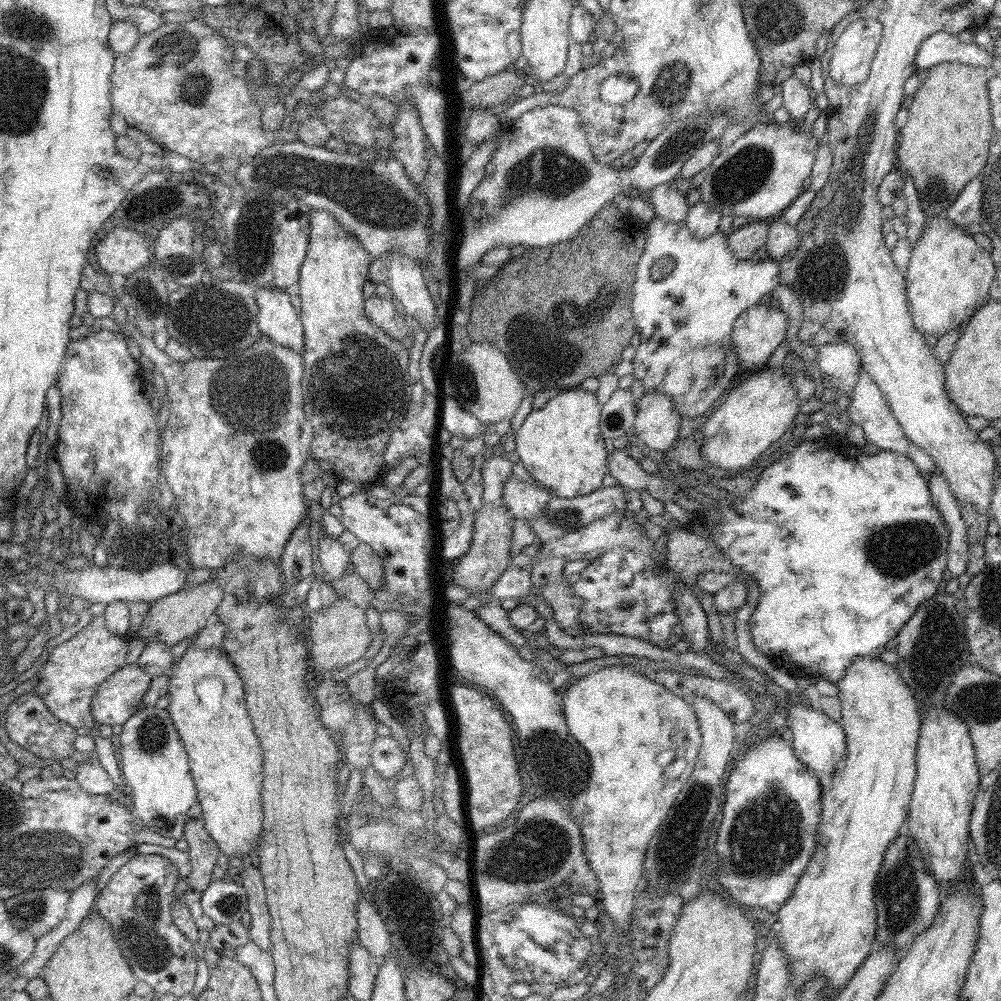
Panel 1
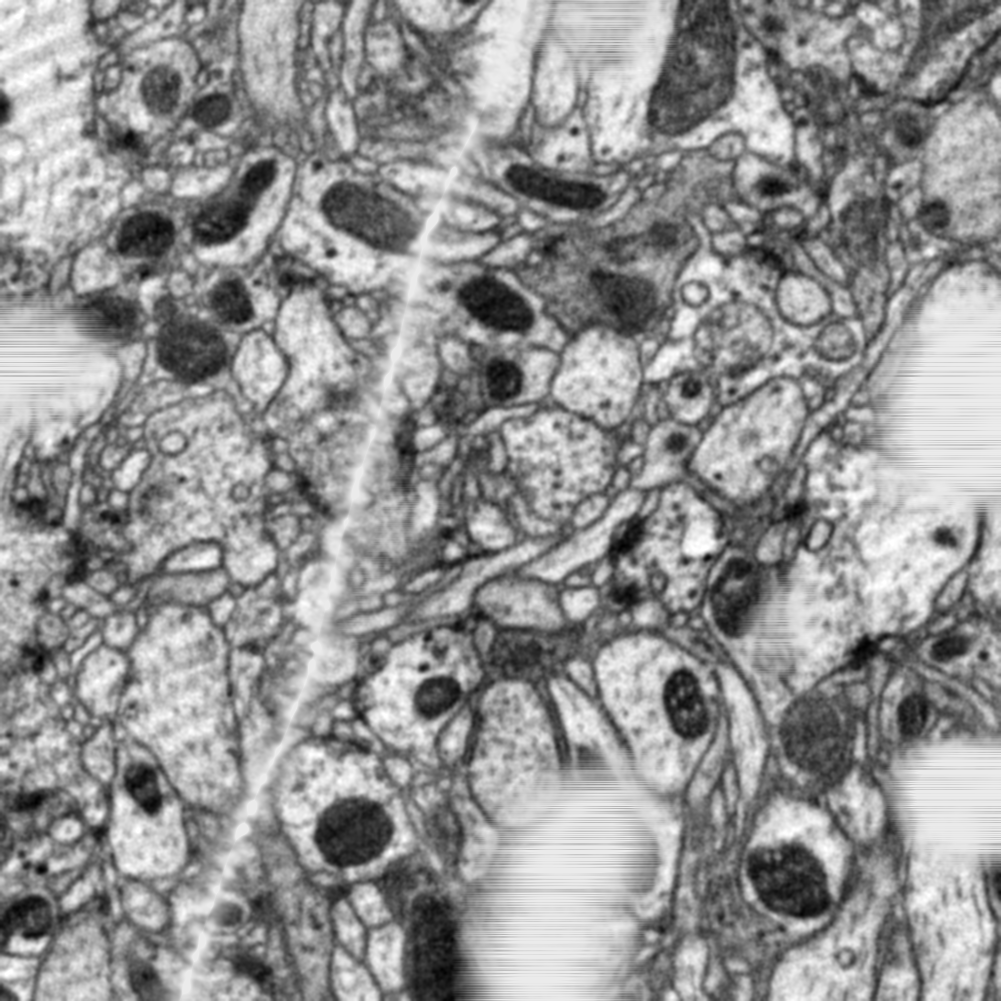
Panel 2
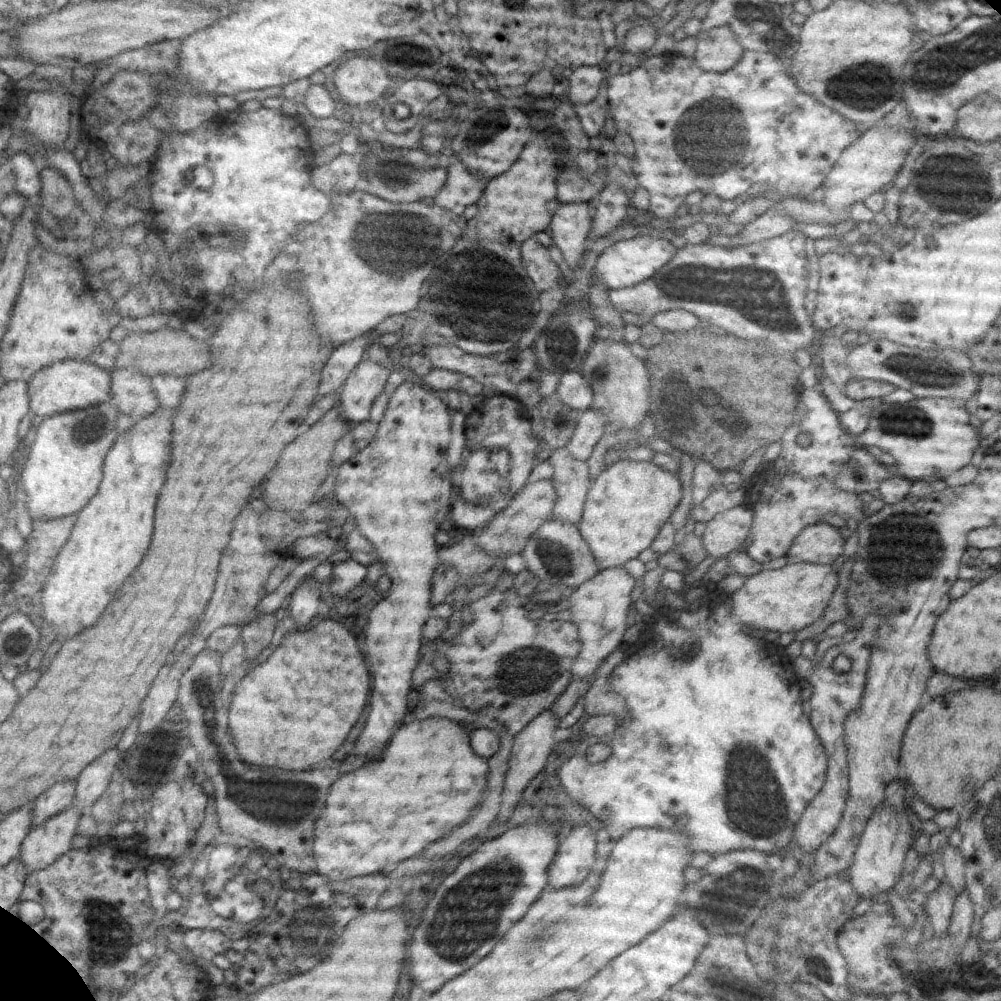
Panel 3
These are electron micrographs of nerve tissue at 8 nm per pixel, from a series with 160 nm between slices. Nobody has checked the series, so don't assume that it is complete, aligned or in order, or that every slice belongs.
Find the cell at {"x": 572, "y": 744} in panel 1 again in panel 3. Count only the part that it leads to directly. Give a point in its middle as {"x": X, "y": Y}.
{"x": 396, "y": 483}

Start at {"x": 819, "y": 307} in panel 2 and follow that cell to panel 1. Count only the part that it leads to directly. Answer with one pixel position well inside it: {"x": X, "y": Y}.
{"x": 756, "y": 335}

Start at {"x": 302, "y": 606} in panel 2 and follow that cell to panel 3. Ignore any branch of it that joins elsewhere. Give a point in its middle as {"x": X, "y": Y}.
{"x": 362, "y": 386}

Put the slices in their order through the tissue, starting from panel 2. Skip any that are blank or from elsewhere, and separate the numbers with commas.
2, 1, 3

